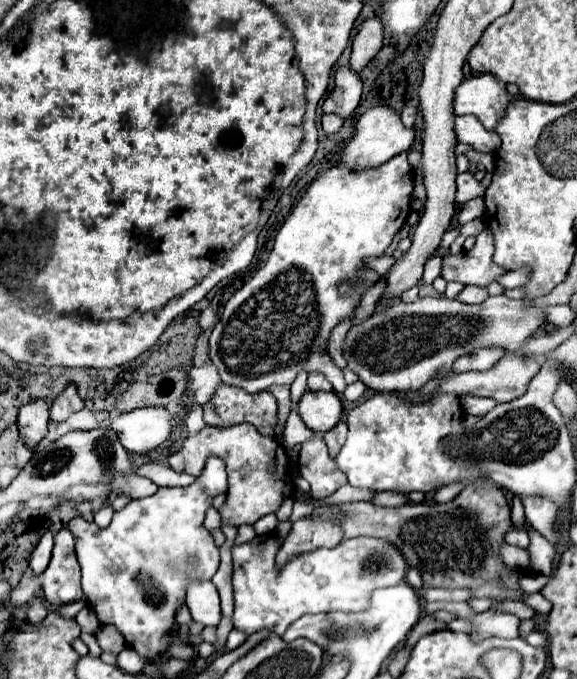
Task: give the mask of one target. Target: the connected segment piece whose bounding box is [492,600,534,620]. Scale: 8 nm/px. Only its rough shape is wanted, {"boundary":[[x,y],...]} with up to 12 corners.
{"boundary":[[500,602],[492,606],[520,620],[534,618],[534,610],[524,602]]}

